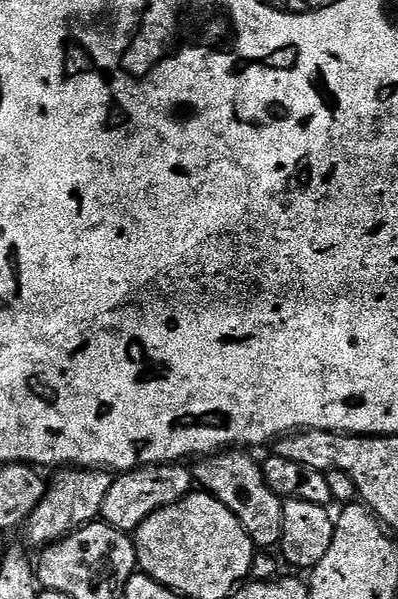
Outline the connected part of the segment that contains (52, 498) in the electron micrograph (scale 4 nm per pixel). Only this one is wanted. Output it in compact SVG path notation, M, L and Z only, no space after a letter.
M63 467L49 477L44 498L32 510L25 522L24 533L34 544L47 546L56 543L65 536L80 530L86 524L97 521L102 515L104 497L112 490L114 476L100 468Z

